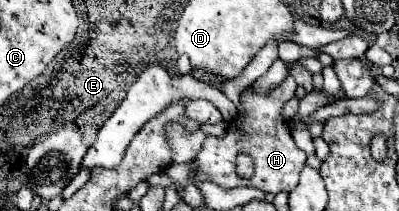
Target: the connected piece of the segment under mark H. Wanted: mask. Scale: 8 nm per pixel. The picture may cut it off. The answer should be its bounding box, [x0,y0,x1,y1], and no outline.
[165,75,307,193]

